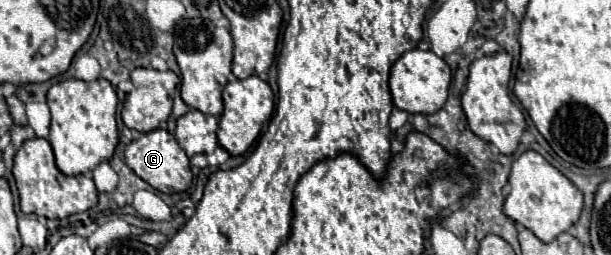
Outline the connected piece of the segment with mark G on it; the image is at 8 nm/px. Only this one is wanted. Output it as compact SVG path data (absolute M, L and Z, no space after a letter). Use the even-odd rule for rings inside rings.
M152 130L142 134L138 140L132 140L126 146L126 164L138 174L142 180L146 180L152 188L164 192L164 194L176 194L184 192L192 184L192 172L190 172L190 160L186 152L176 142L174 134L168 130Z

